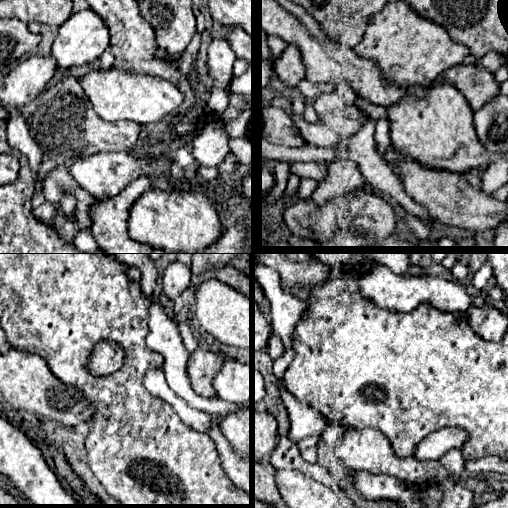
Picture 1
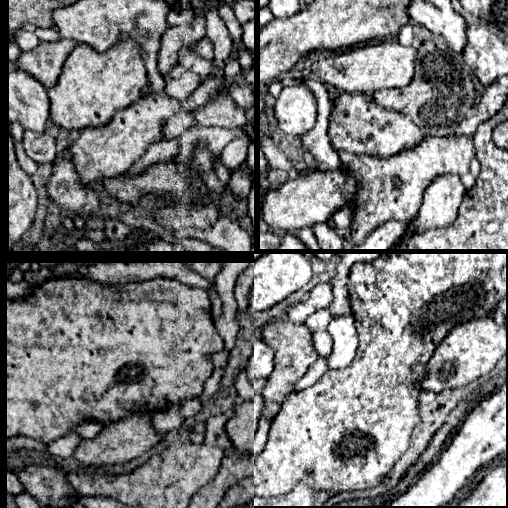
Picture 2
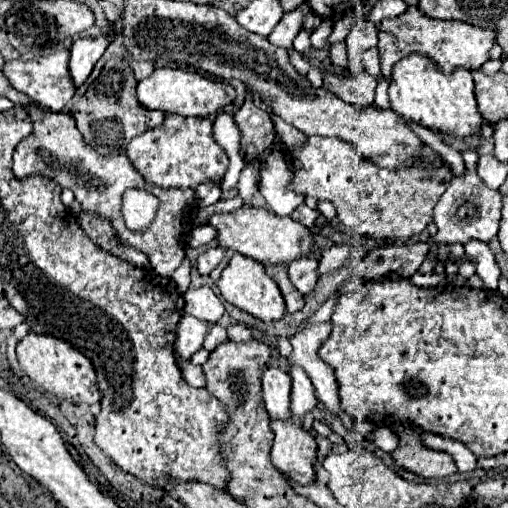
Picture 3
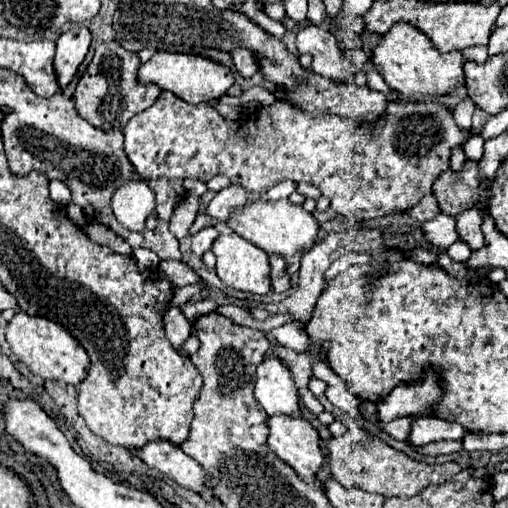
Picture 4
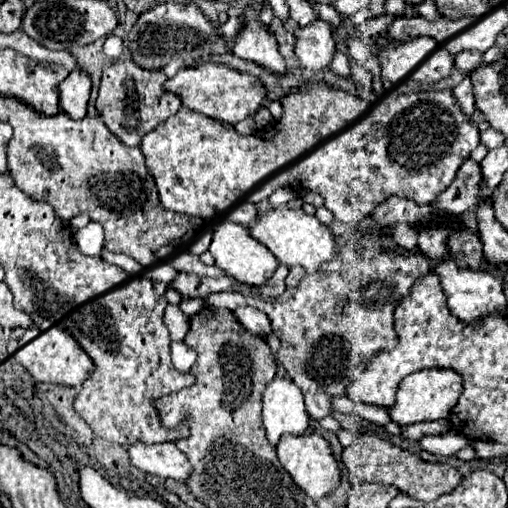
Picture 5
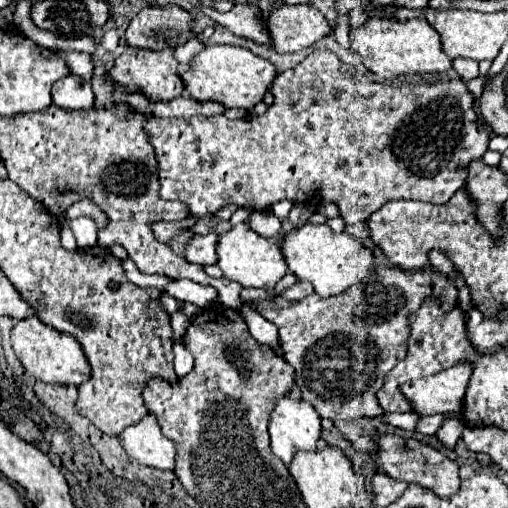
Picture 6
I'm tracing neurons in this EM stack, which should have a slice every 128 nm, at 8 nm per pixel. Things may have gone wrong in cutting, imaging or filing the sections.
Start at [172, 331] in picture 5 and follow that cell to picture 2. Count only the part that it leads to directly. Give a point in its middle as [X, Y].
[314, 372]

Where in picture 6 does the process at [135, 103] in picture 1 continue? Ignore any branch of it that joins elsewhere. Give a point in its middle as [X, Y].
[231, 75]

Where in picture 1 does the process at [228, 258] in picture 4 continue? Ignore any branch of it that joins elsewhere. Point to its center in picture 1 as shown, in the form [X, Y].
[230, 316]

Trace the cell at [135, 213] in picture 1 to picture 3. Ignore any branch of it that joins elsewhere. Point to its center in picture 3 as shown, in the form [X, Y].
[253, 232]

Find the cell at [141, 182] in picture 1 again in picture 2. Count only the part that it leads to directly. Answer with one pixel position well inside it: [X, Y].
[376, 200]

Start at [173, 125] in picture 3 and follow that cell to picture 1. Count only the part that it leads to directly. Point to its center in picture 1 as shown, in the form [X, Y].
[104, 175]

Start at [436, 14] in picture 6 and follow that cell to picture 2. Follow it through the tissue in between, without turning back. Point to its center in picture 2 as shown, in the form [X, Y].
[130, 12]

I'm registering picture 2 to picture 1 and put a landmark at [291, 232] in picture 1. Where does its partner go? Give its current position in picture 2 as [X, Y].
[233, 206]

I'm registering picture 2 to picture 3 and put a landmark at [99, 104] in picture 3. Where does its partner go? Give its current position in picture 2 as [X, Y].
[439, 82]

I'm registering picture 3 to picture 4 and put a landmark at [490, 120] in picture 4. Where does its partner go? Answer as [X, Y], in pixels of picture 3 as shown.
[499, 136]

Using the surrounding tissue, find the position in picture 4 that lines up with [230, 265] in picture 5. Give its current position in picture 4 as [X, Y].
[230, 262]

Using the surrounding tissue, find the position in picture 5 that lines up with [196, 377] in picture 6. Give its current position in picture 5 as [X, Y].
[191, 370]

